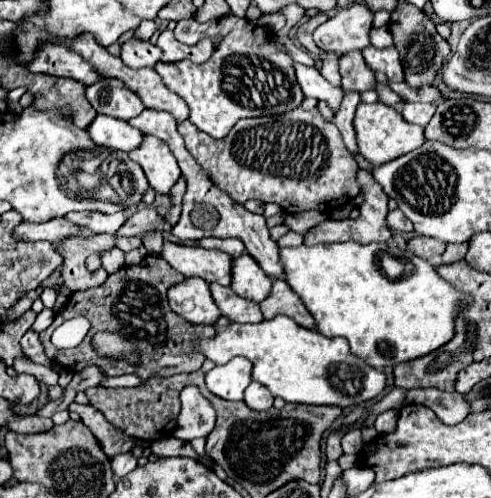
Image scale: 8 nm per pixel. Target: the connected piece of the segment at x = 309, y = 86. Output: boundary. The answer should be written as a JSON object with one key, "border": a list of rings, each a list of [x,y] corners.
{"border":[[[293,62],[293,64],[295,64],[297,82],[299,82],[303,94],[313,96],[317,100],[325,100],[333,110],[337,110],[341,104],[341,98],[343,98],[343,90],[331,86],[315,66],[305,66],[299,62]]]}

